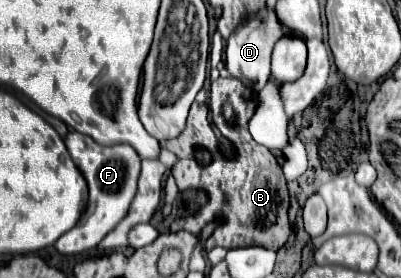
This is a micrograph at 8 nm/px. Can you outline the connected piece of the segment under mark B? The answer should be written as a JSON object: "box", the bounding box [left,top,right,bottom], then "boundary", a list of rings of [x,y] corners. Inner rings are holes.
{"box":[161,77,291,251],"boundary":[[[219,77],[211,83],[211,115],[207,103],[193,103],[187,127],[183,133],[171,141],[161,141],[161,147],[173,151],[179,159],[173,165],[171,173],[177,181],[179,189],[203,189],[209,195],[209,201],[205,207],[201,207],[193,217],[185,217],[175,221],[175,229],[187,229],[195,235],[201,233],[201,229],[211,221],[221,221],[213,235],[205,241],[205,249],[211,251],[213,247],[245,247],[245,245],[263,245],[267,249],[279,249],[287,241],[291,233],[291,225],[287,219],[289,209],[289,193],[287,193],[287,181],[283,177],[283,171],[277,163],[277,159],[271,155],[271,151],[259,143],[253,141],[253,137],[247,131],[247,123],[253,117],[257,109],[255,93],[243,87],[239,79]],[[229,101],[235,111],[233,123],[227,123],[221,113],[221,105]],[[219,137],[225,137],[231,143],[231,155],[227,157],[221,149]],[[195,149],[207,149],[213,157],[209,165],[199,165],[193,159]]]}

